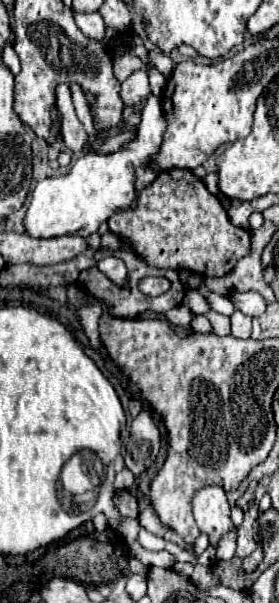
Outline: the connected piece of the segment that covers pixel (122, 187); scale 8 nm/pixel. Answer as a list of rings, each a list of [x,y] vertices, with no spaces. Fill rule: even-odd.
[[[150,94],[142,108],[142,122],[138,126],[138,138],[126,144],[120,152],[114,154],[84,154],[76,160],[70,174],[44,178],[36,184],[30,208],[24,216],[26,234],[32,238],[54,238],[66,234],[90,236],[98,232],[100,224],[118,210],[126,210],[136,200],[138,190],[148,186],[156,178],[156,170],[148,166],[150,156],[158,152],[162,134],[166,130],[166,120],[162,116],[160,100]]]

